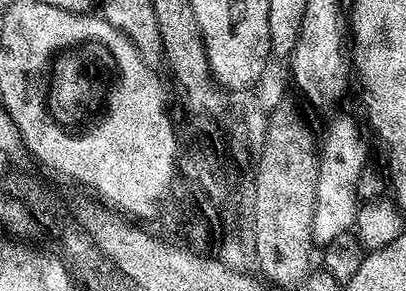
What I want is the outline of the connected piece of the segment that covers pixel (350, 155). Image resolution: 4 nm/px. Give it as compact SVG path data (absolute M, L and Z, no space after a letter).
M339 116L330 126L327 138L321 142L319 152L319 173L317 174L317 198L315 199L316 245L328 244L337 234L348 231L354 225L355 213L361 202L356 198L357 178L361 170L368 167L367 144L359 133L359 128L347 116Z

